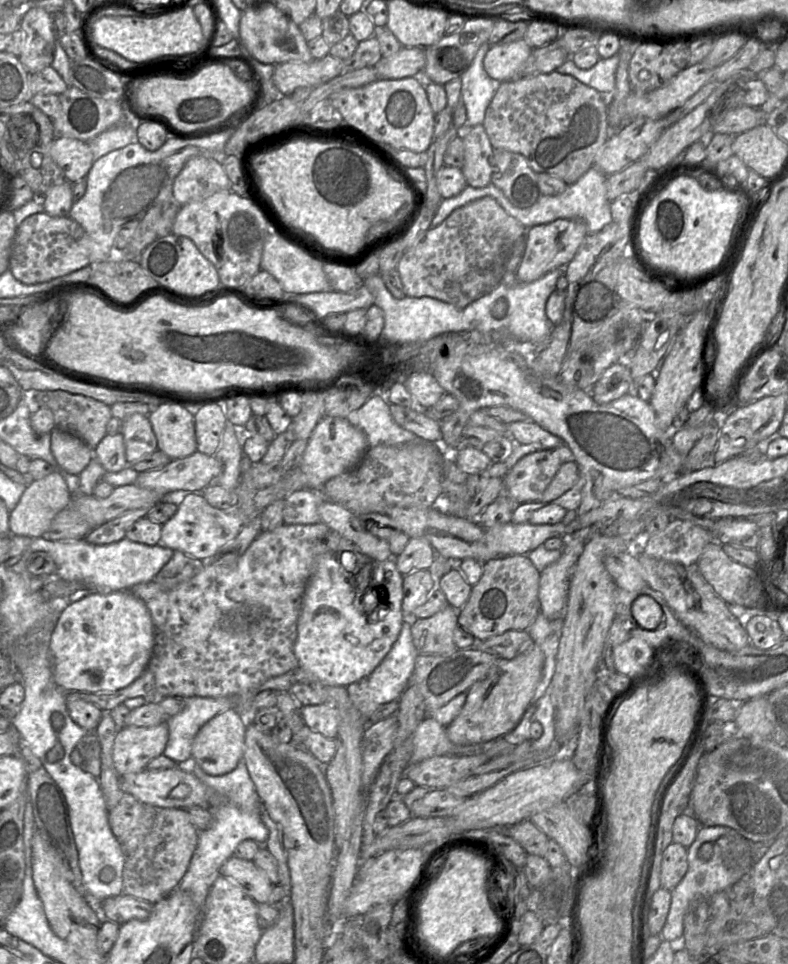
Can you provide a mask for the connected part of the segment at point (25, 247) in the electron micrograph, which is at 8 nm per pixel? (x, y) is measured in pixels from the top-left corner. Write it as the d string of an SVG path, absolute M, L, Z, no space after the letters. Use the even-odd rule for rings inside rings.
M37 213L17 227L11 246L9 270L26 285L48 282L89 265L90 240L84 229L69 217Z

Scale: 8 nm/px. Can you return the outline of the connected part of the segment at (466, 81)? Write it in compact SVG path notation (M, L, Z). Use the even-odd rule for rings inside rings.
M488 41L483 43L471 65L461 75L461 99L466 108L466 128L483 124L486 109L502 83L490 78L483 67L490 46Z

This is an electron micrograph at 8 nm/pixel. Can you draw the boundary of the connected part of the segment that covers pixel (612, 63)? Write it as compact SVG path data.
M615 54L607 59L600 58L590 69L578 68L571 58L568 58L556 70L560 74L570 75L581 83L595 89L604 97L612 96L615 88L615 73L619 62L619 55Z

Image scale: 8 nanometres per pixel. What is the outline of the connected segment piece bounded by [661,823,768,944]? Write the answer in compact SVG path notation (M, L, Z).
M698 823L698 832L692 845L687 848L688 870L678 885L670 890L671 905L661 931L661 937L673 944L681 942L684 930L684 916L691 904L697 901L710 899L710 897L722 891L727 891L732 885L737 883L744 875L748 874L753 865L764 853L768 844L755 844L735 830L725 826L700 826Z

